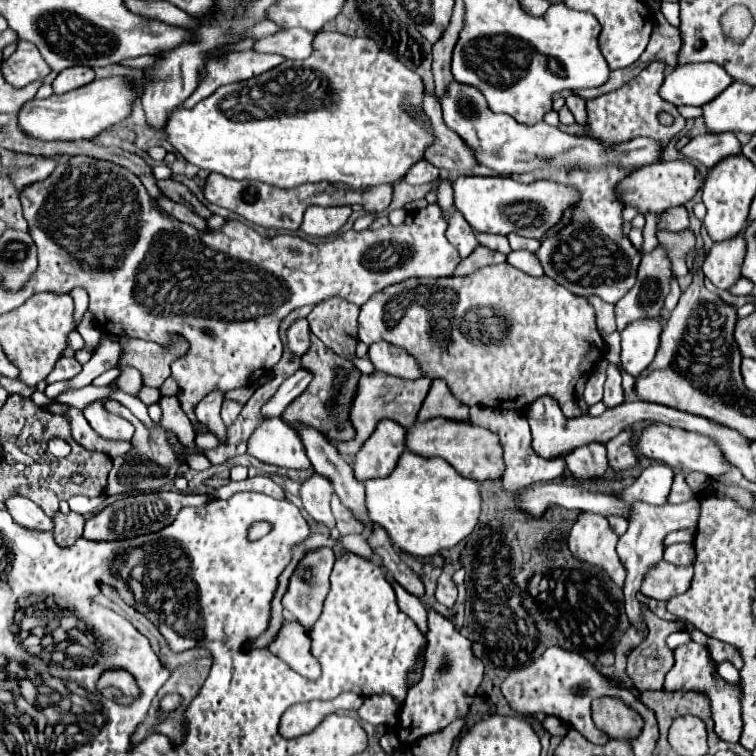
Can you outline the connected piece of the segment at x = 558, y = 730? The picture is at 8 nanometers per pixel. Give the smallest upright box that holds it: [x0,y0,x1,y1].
[543,716,567,736]

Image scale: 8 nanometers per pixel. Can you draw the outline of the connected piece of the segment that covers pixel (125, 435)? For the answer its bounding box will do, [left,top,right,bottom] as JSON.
[83,398,133,442]

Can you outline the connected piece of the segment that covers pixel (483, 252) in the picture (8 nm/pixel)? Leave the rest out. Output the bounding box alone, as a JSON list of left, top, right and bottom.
[453,246,507,276]

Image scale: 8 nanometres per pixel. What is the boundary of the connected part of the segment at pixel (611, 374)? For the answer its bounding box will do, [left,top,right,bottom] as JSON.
[603,364,623,406]

